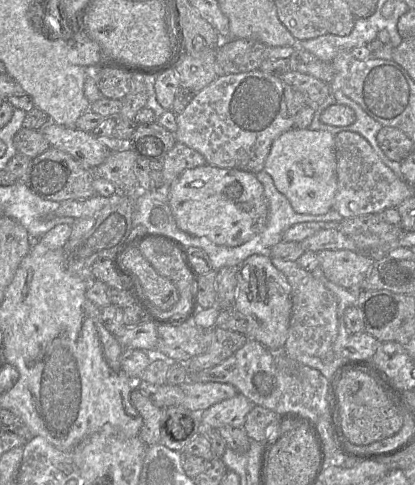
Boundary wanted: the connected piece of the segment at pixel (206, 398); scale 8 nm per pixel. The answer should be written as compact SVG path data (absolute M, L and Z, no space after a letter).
M187 381L181 386L184 399L180 406L195 412L203 412L239 393L235 386L228 383Z

